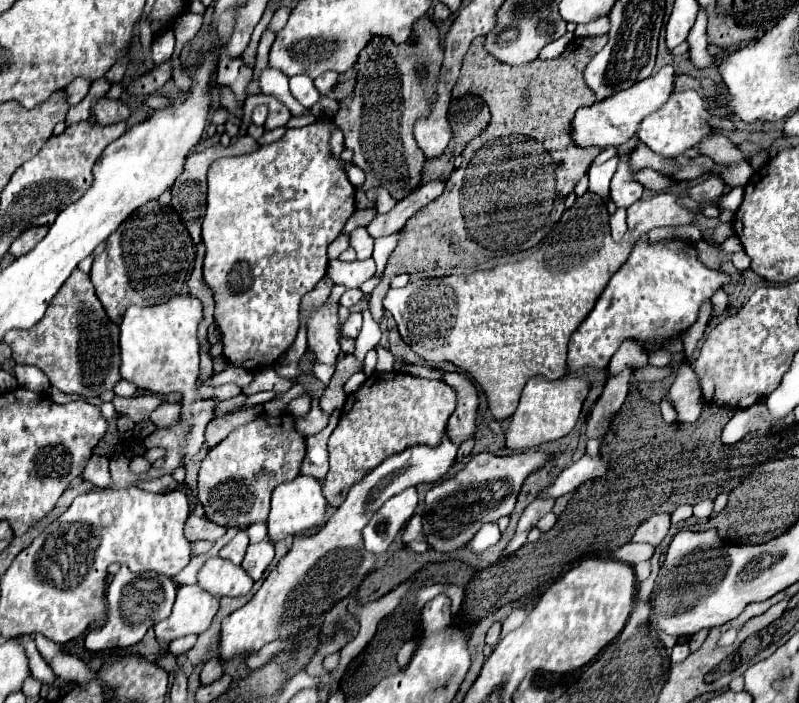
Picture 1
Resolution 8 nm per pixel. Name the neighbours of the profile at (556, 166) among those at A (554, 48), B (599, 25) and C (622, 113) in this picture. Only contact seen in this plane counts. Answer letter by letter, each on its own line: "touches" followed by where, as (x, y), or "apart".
A: touches (559, 55)
B: touches (590, 36)
C: touches (571, 129)

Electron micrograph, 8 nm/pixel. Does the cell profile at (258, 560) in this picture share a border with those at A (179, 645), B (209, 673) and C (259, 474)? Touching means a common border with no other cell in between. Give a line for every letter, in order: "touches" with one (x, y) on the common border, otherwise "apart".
A: apart
B: apart
C: apart

